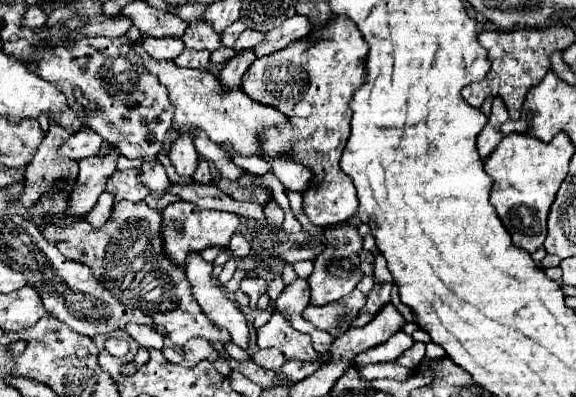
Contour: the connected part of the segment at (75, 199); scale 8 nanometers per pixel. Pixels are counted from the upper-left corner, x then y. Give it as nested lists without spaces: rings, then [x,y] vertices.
[[[112,151],[108,157],[88,157],[80,159],[80,175],[74,185],[74,191],[68,199],[68,209],[64,211],[64,219],[56,219],[46,213],[46,215],[28,215],[28,221],[32,221],[40,231],[44,225],[54,225],[54,227],[66,227],[72,225],[80,219],[84,219],[94,203],[98,201],[100,193],[104,191],[104,185],[108,177],[116,171],[116,159],[118,151]]]

